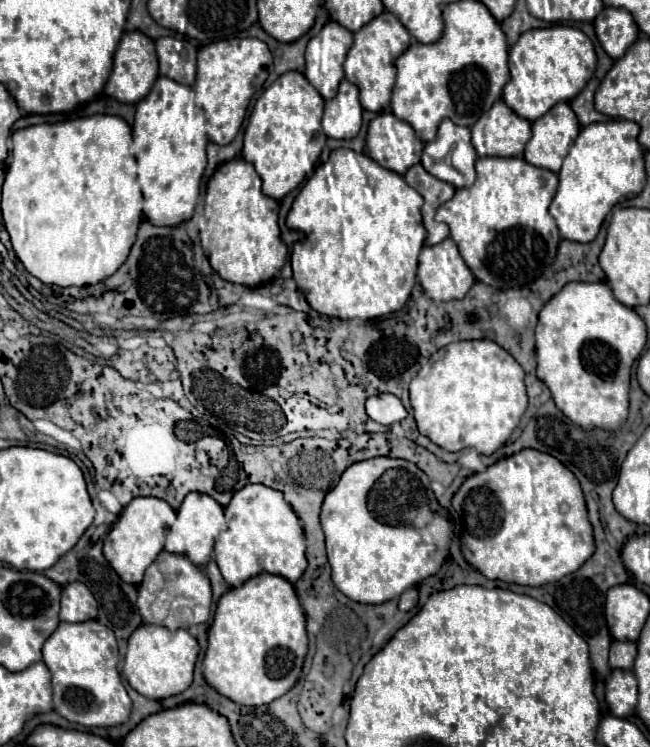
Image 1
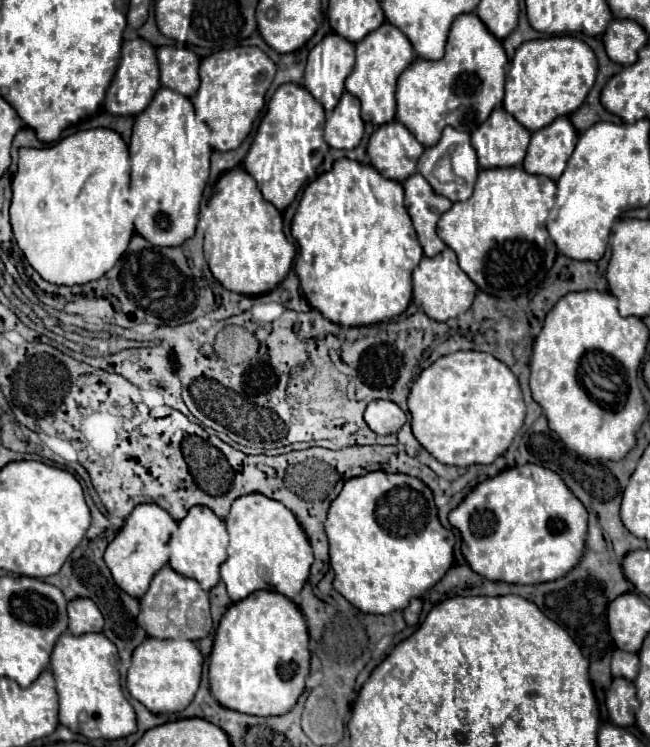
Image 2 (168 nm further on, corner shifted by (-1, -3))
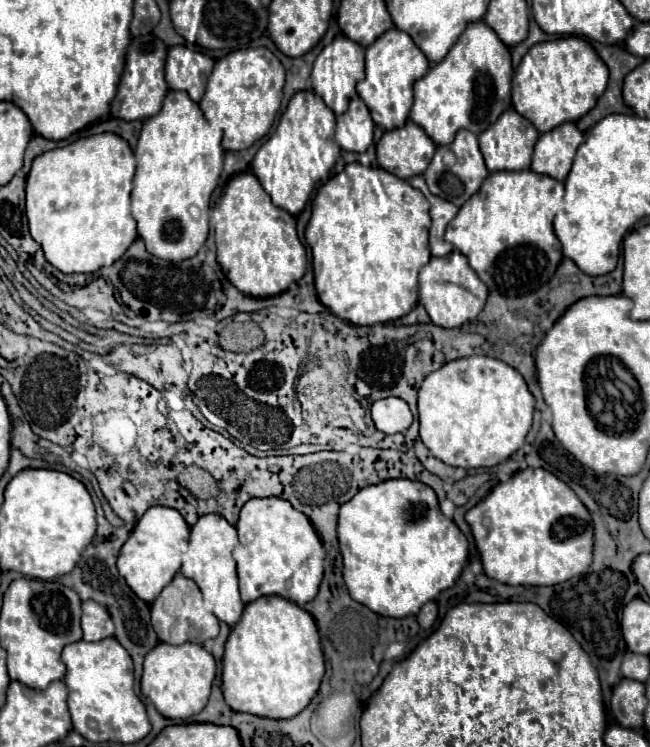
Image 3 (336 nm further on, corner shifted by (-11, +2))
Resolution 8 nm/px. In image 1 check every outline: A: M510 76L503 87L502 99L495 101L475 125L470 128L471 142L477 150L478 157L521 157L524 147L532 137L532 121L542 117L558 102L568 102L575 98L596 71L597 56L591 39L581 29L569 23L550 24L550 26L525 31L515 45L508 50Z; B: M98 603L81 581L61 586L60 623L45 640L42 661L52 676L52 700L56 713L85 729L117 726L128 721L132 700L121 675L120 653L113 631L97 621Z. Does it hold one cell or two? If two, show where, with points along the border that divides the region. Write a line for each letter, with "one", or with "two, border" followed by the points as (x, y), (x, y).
A: two, border (502, 97), (509, 107), (531, 122)
B: two, border (95, 618), (76, 622), (60, 622)

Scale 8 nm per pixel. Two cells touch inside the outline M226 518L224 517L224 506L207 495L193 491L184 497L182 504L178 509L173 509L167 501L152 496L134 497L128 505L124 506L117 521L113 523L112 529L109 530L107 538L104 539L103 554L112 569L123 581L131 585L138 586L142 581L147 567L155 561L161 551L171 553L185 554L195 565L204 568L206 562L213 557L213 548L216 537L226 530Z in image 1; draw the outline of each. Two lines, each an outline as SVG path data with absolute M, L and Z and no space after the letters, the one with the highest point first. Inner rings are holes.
M193 491L184 497L181 506L177 509L177 521L167 530L164 551L185 554L195 565L204 568L206 562L213 557L216 537L226 530L226 526L224 506L207 493Z
M152 496L134 497L124 506L117 521L113 523L107 538L104 539L103 554L112 569L123 581L138 586L147 567L155 561L157 555L164 551L167 530L177 521L177 509L169 506L167 501Z

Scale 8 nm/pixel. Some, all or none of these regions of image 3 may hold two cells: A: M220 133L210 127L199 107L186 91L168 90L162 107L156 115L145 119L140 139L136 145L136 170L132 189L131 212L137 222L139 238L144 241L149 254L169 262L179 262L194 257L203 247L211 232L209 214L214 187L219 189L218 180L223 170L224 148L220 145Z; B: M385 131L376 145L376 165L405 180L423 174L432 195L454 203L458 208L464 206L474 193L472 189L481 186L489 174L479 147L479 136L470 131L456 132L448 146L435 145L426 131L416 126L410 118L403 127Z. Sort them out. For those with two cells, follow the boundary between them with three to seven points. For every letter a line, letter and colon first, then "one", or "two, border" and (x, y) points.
A: one
B: two, border (437, 146), (430, 160), (423, 174)

